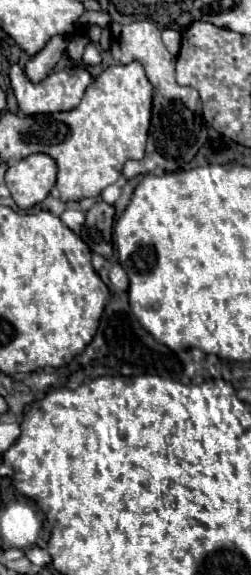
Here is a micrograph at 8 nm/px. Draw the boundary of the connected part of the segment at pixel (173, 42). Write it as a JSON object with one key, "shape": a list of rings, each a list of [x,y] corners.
{"shape":[[[165,28],[165,30],[163,30],[163,44],[165,44],[165,48],[167,48],[171,54],[175,54],[175,56],[177,56],[177,52],[179,52],[179,42],[181,42],[181,32],[171,30],[171,28]]]}

